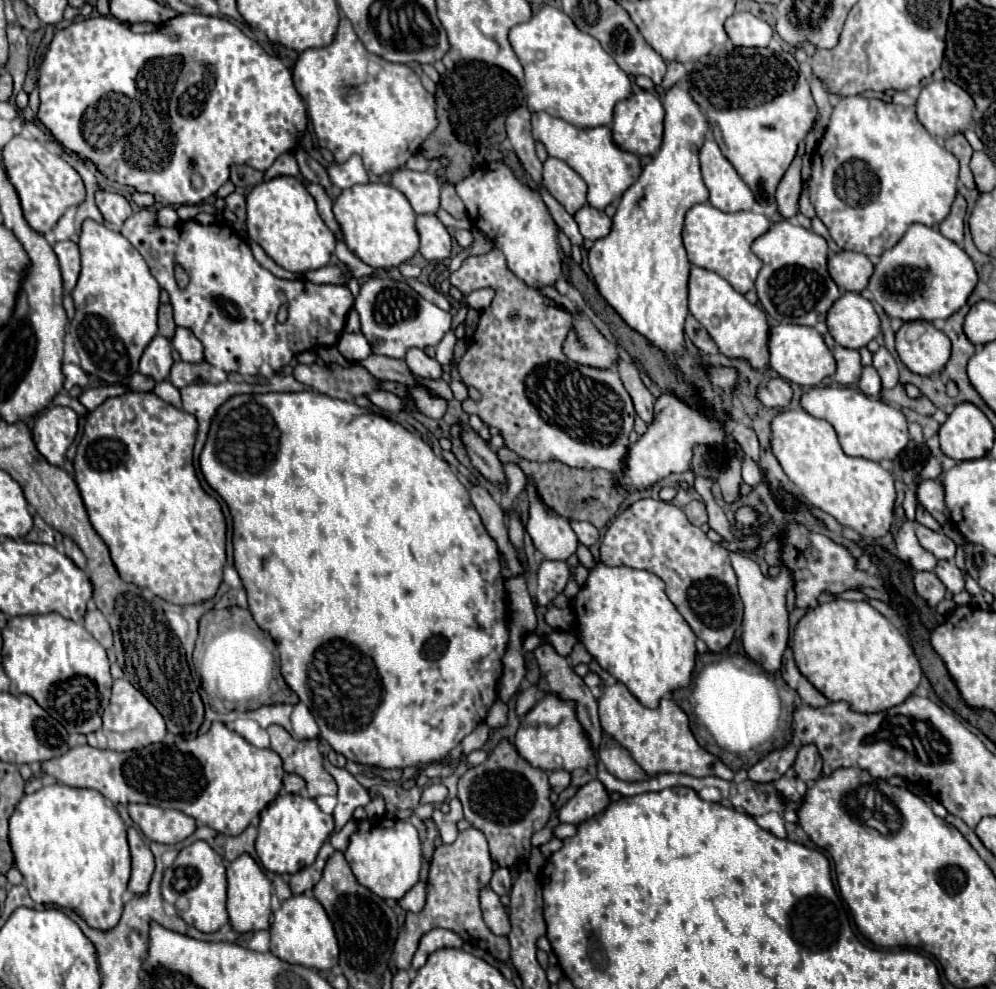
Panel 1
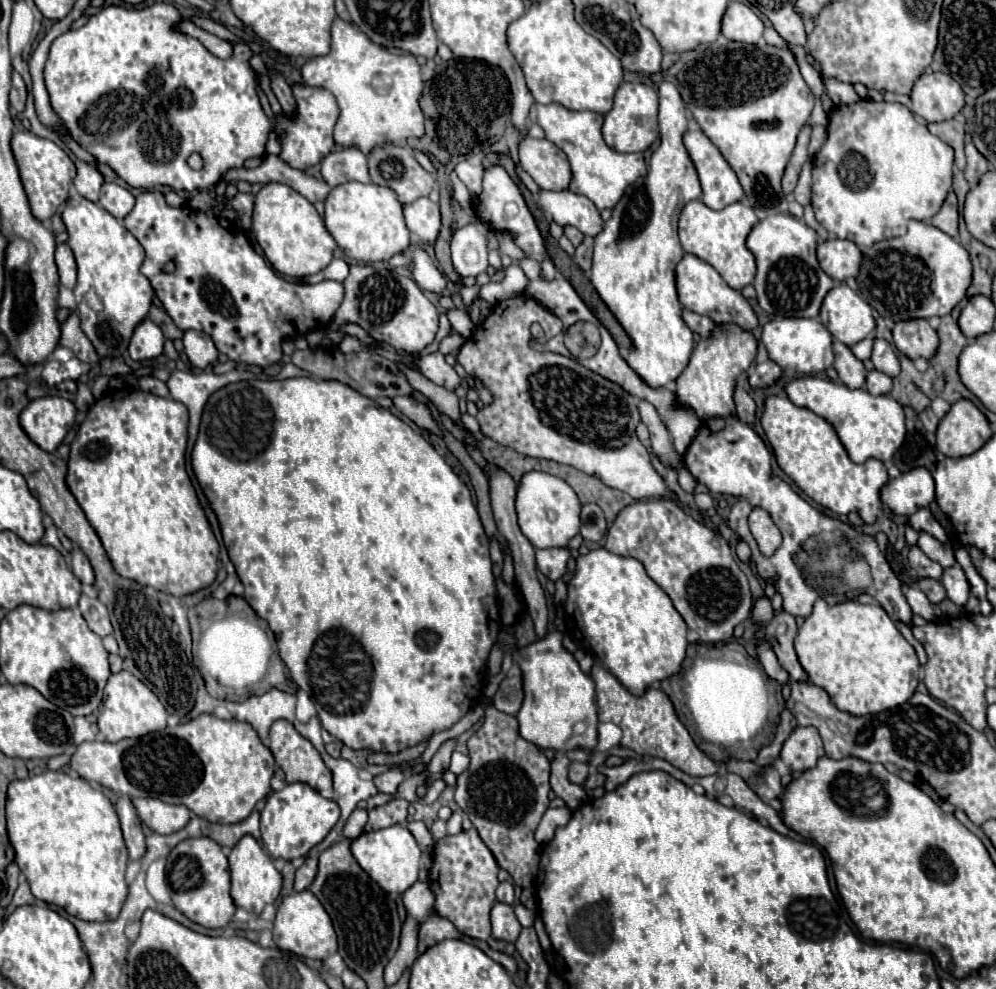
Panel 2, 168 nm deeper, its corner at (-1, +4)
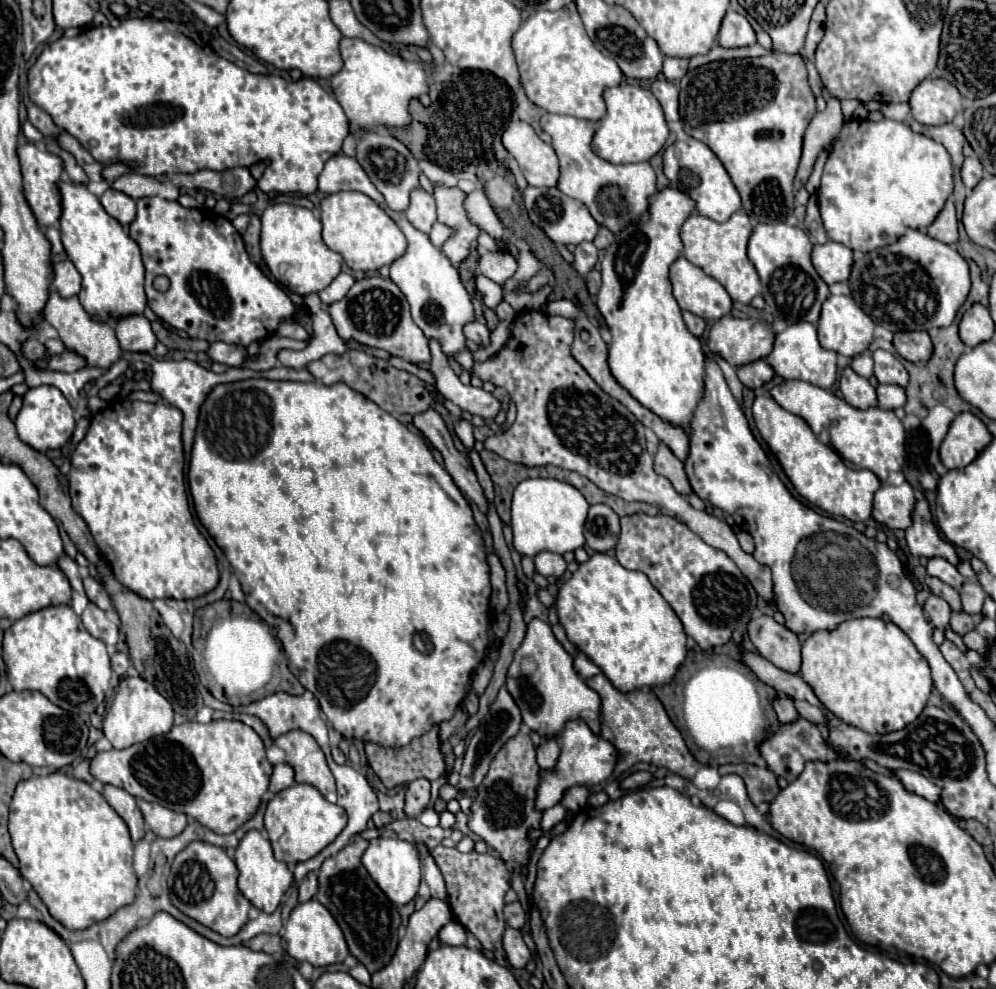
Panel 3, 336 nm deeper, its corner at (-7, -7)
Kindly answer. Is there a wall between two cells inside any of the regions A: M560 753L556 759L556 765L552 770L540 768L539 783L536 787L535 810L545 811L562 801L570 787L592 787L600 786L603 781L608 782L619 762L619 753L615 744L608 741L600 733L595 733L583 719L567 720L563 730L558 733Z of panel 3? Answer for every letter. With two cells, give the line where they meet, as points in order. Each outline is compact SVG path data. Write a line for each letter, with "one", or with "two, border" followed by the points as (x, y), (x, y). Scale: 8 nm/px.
A: one

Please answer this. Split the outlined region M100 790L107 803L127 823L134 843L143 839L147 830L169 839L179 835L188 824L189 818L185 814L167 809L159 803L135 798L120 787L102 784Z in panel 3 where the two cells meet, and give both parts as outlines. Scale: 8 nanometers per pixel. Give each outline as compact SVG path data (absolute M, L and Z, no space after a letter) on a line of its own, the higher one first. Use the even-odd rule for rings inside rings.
M110 784L100 785L100 790L107 803L109 803L109 805L113 807L113 810L118 813L119 817L127 823L131 840L137 843L137 841L143 839L147 828L143 814L139 806L137 806L137 798L127 793L127 791L120 789L120 787L114 787L114 785Z
M137 798L137 806L143 814L147 830L151 830L156 836L167 839L175 837L188 824L189 818L185 814L167 809L159 803Z

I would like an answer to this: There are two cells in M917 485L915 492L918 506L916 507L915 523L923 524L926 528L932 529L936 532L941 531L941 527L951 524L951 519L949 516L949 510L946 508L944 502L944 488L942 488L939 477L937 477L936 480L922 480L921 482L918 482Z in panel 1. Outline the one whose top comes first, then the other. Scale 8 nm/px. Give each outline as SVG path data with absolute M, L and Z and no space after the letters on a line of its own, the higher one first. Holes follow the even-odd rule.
M939 477L936 480L922 480L917 485L915 492L918 505L923 506L941 527L951 524L949 510L944 502L944 488Z
M921 505L916 507L915 523L923 524L926 528L936 532L941 531L941 524L938 524L936 519L934 519L933 516L931 516L931 514L929 514L929 512L927 512Z

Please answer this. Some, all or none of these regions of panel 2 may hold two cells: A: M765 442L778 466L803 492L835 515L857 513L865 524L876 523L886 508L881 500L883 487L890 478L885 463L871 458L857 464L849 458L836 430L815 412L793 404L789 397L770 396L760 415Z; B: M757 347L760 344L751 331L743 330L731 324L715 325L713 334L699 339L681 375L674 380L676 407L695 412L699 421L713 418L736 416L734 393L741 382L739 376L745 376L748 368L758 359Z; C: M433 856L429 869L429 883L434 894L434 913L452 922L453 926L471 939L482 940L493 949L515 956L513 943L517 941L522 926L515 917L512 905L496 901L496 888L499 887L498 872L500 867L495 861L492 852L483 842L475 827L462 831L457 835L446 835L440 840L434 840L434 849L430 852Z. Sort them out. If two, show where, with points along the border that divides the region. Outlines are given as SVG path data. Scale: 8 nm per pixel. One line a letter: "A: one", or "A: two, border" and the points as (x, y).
A: one
B: one
C: two, border (496, 901), (489, 911), (491, 932), (497, 939), (506, 940), (512, 944)

